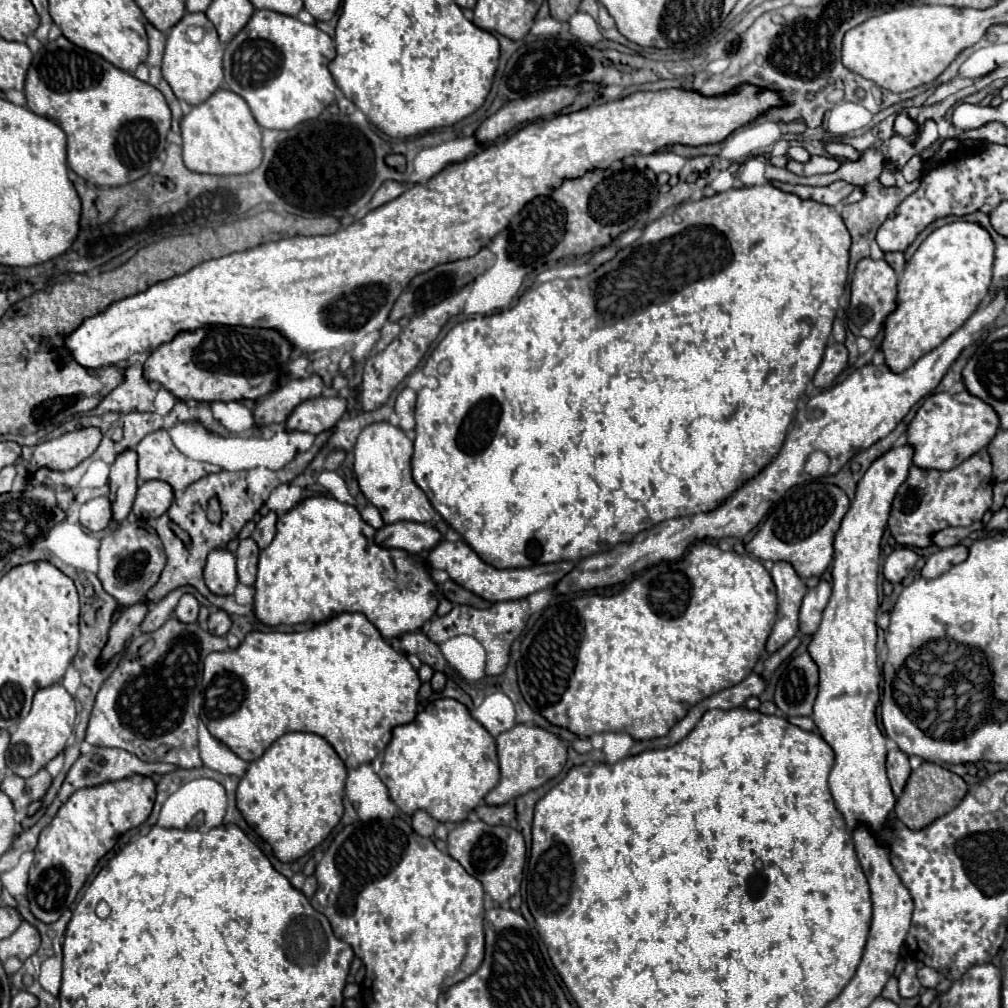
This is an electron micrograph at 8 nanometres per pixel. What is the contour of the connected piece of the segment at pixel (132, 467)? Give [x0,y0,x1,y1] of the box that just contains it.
[109,450,137,522]

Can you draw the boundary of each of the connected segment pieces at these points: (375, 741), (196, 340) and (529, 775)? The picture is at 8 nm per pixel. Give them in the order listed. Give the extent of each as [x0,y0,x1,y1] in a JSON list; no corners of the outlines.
[[201,612,421,768],[143,326,291,400],[485,724,567,804]]

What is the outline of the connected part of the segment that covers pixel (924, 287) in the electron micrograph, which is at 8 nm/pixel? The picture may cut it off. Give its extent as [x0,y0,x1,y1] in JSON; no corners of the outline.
[881,220,995,372]

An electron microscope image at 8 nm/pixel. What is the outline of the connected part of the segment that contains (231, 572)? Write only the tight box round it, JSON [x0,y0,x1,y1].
[205,548,237,594]

